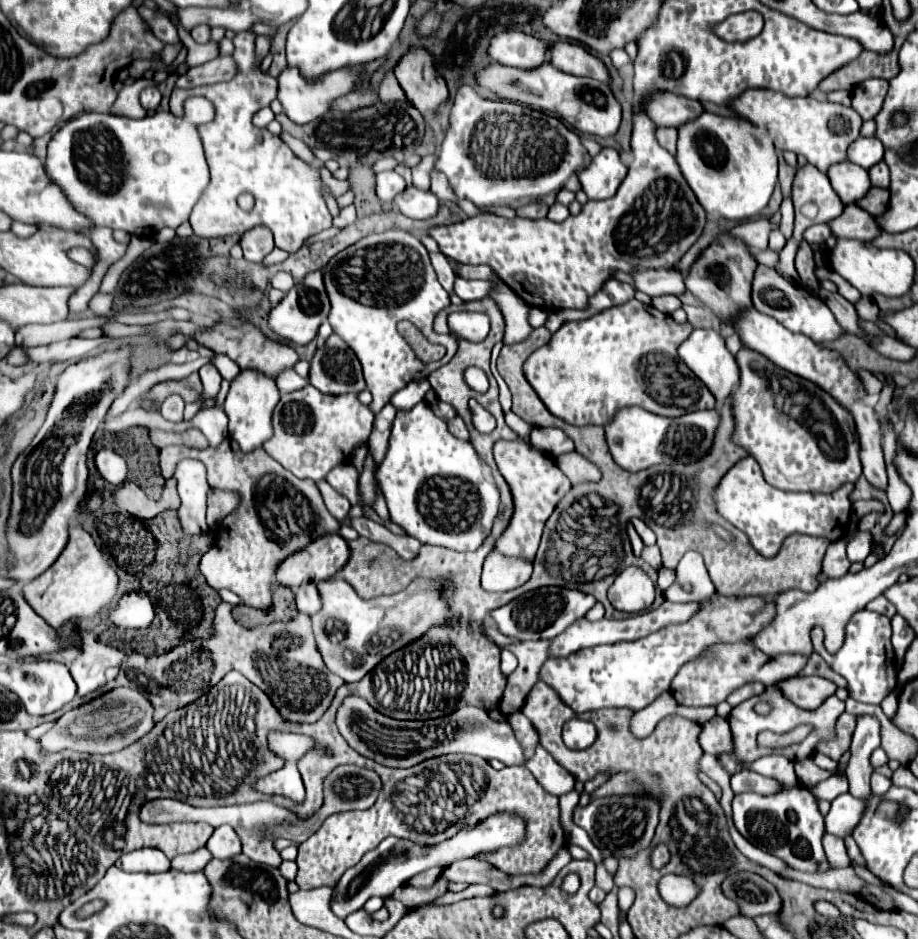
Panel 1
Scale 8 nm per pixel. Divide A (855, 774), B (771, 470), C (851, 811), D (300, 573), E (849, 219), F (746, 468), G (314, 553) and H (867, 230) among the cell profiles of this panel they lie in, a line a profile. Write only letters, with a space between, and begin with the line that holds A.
A
B
C
D G
E H
F

